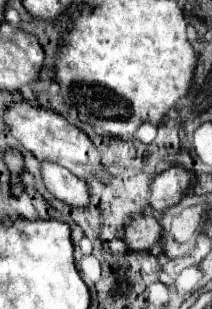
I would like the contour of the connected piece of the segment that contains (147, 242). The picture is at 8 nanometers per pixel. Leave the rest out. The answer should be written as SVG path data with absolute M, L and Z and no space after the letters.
M138 215L124 225L122 239L130 251L146 251L148 247L156 245L162 237L162 227L154 217Z

